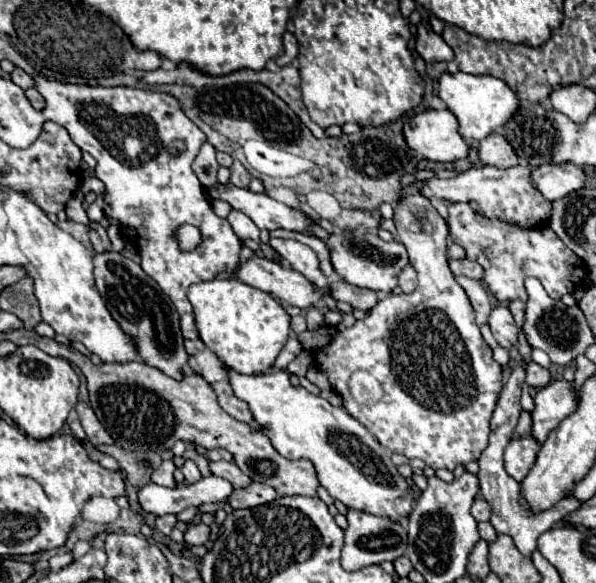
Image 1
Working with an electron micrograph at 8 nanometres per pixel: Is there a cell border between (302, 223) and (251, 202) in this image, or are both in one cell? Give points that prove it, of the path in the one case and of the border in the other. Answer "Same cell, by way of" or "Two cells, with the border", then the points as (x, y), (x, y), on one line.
Same cell, by way of (262, 199)

